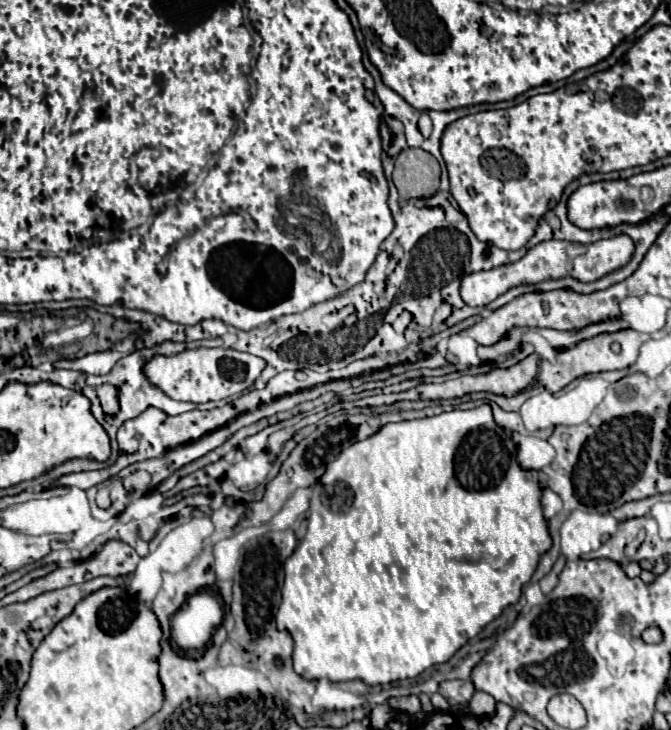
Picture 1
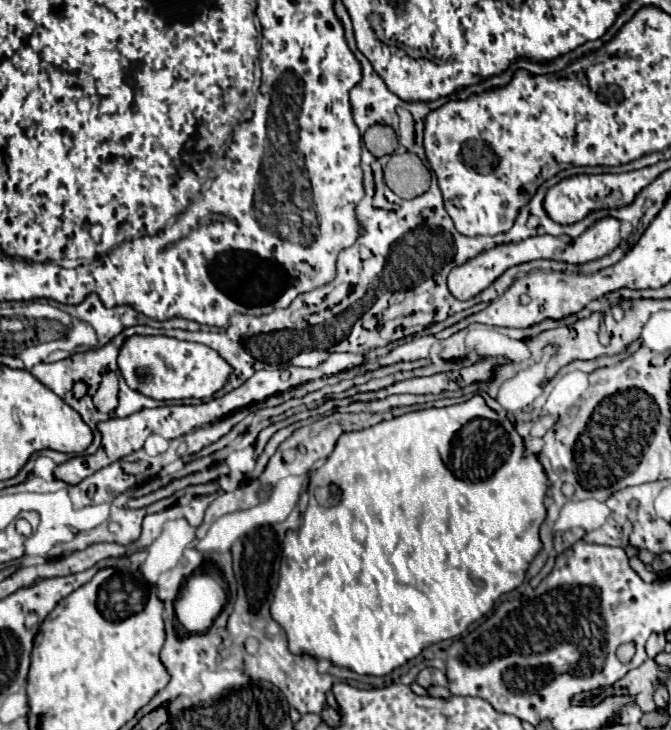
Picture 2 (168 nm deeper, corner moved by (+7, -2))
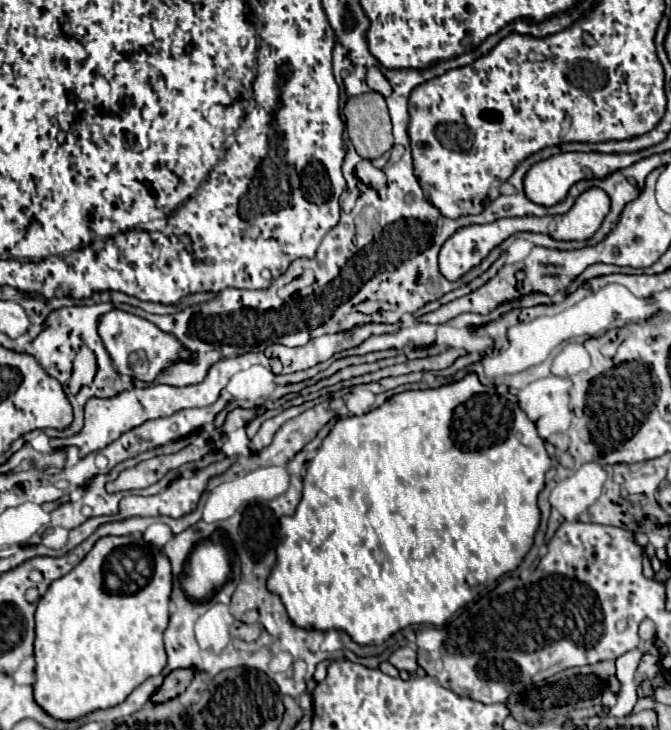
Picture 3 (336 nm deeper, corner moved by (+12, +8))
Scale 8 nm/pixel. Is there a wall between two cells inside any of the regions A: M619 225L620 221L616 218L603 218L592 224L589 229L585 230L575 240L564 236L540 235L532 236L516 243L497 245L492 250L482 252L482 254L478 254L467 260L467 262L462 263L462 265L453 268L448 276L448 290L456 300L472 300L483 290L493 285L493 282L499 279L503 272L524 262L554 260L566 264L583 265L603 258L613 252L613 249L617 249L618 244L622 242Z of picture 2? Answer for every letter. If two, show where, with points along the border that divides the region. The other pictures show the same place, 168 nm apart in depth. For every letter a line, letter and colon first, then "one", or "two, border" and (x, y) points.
A: one

